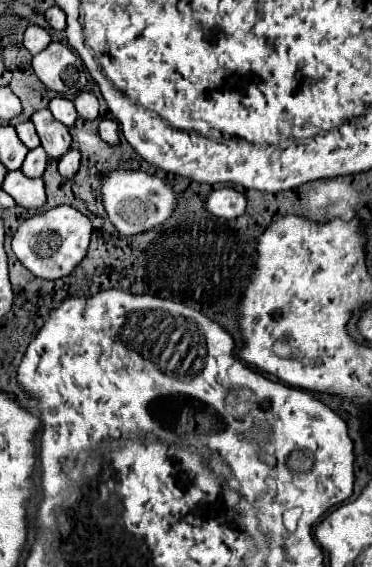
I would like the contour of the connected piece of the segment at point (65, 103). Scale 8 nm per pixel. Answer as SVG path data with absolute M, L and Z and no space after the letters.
M63 96L53 98L49 102L49 110L55 116L55 120L59 120L65 126L73 126L77 120L77 110L69 98L63 98Z

